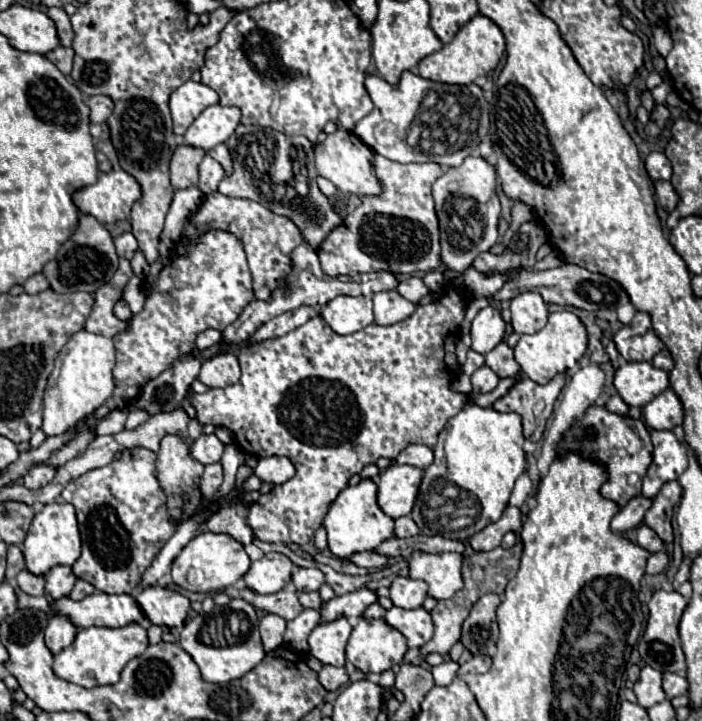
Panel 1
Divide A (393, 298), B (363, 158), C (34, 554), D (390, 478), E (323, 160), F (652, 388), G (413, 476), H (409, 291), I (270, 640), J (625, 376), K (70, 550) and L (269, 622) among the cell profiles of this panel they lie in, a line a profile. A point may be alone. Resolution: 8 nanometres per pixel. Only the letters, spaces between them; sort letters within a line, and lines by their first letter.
A
B E
C K
D G
F J
H
I L

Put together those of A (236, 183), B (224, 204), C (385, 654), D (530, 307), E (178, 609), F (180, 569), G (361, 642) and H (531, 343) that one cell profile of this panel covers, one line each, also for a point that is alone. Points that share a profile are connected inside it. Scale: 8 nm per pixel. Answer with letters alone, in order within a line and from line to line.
A
B
C G
D
E
F
H

